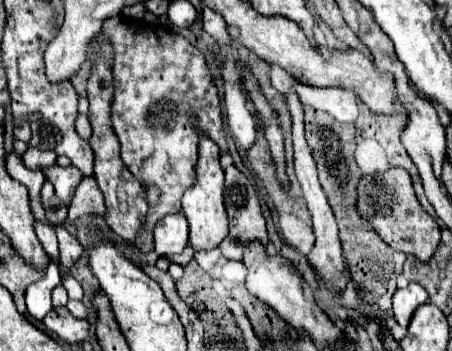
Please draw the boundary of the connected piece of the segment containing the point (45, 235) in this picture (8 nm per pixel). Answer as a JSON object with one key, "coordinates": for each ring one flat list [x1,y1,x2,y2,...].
{"coordinates":[[36,223,36,235,44,251,56,261,58,268,61,268,60,258,59,258,59,246,56,233,54,233,54,228,48,225,42,225,42,223]]}

